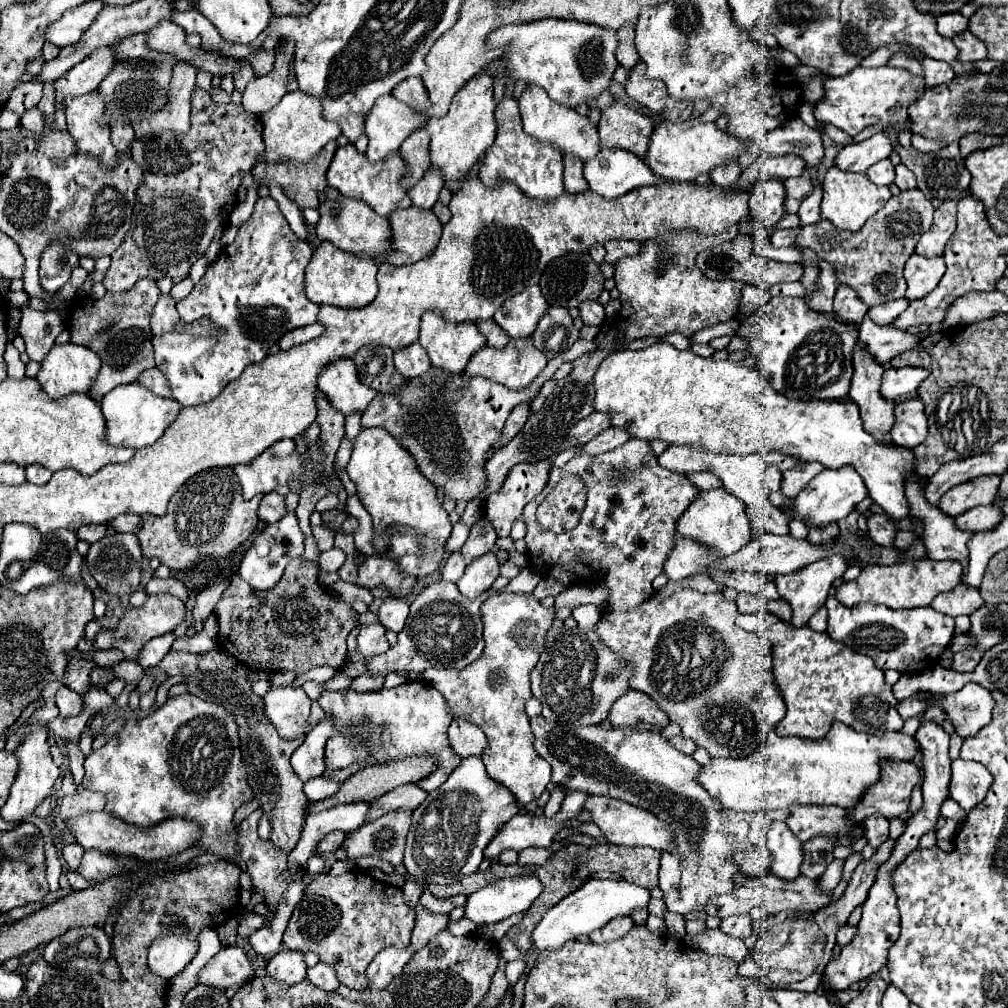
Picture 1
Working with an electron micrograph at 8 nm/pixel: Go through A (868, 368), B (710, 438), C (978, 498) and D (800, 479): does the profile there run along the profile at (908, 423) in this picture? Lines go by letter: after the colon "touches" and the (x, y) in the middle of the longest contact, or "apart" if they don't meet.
A: touches (893, 423)
B: touches (901, 446)
C: apart
D: apart

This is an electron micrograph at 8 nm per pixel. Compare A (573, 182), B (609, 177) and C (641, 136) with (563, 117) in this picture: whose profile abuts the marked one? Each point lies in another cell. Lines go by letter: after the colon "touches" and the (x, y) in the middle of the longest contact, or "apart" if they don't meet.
A: touches (574, 156)
B: touches (592, 156)
C: touches (597, 137)

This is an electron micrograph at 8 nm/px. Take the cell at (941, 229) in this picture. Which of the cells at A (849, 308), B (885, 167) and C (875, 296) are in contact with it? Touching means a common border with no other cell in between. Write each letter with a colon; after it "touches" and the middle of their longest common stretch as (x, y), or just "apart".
A: apart
B: apart
C: touches (925, 231)

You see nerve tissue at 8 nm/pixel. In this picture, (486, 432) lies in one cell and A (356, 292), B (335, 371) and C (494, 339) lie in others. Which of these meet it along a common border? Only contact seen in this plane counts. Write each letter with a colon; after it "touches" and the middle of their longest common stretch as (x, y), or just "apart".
A: apart
B: touches (369, 404)
C: apart

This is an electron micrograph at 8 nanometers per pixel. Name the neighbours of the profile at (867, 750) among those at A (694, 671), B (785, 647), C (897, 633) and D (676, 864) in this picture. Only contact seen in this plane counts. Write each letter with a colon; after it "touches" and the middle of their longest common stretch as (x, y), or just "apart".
A: touches (750, 754)
B: touches (829, 729)
C: apart
D: touches (711, 794)

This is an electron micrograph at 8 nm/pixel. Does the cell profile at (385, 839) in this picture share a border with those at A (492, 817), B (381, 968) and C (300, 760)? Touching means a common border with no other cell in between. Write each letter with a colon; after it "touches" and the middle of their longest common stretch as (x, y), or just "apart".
A: touches (406, 837)
B: apart
C: apart

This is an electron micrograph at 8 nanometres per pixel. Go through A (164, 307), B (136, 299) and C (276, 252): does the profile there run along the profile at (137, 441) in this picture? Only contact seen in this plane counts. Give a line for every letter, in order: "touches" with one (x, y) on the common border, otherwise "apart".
A: apart
B: touches (116, 386)
C: touches (177, 401)

